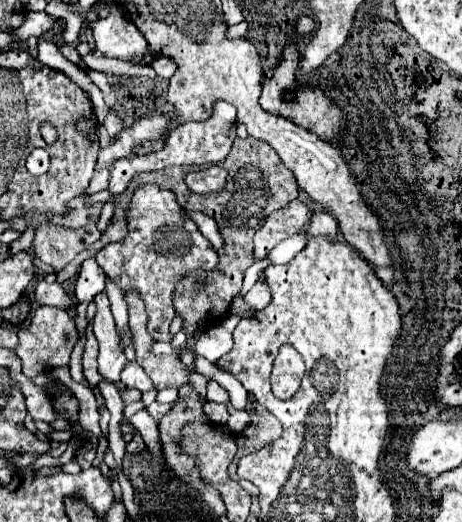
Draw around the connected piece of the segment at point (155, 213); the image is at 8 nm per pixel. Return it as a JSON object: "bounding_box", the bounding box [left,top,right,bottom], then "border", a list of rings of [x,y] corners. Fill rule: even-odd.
{"bounding_box":[96,185,218,343],"border":[[[142,185],[136,189],[128,211],[128,235],[98,251],[96,261],[106,275],[120,285],[120,289],[138,289],[146,301],[148,331],[154,341],[172,343],[170,323],[174,319],[174,287],[182,277],[204,265],[206,271],[212,271],[218,265],[218,253],[180,207],[172,191],[158,189],[156,185]]]}

